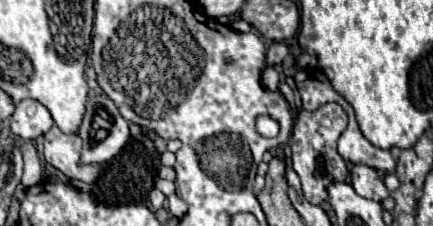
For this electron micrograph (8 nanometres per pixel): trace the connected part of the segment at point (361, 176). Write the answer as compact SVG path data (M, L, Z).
M355 164L351 166L351 184L355 188L355 192L363 198L369 200L385 200L389 196L389 190L385 188L383 180L379 178L377 170L365 166L365 164Z

